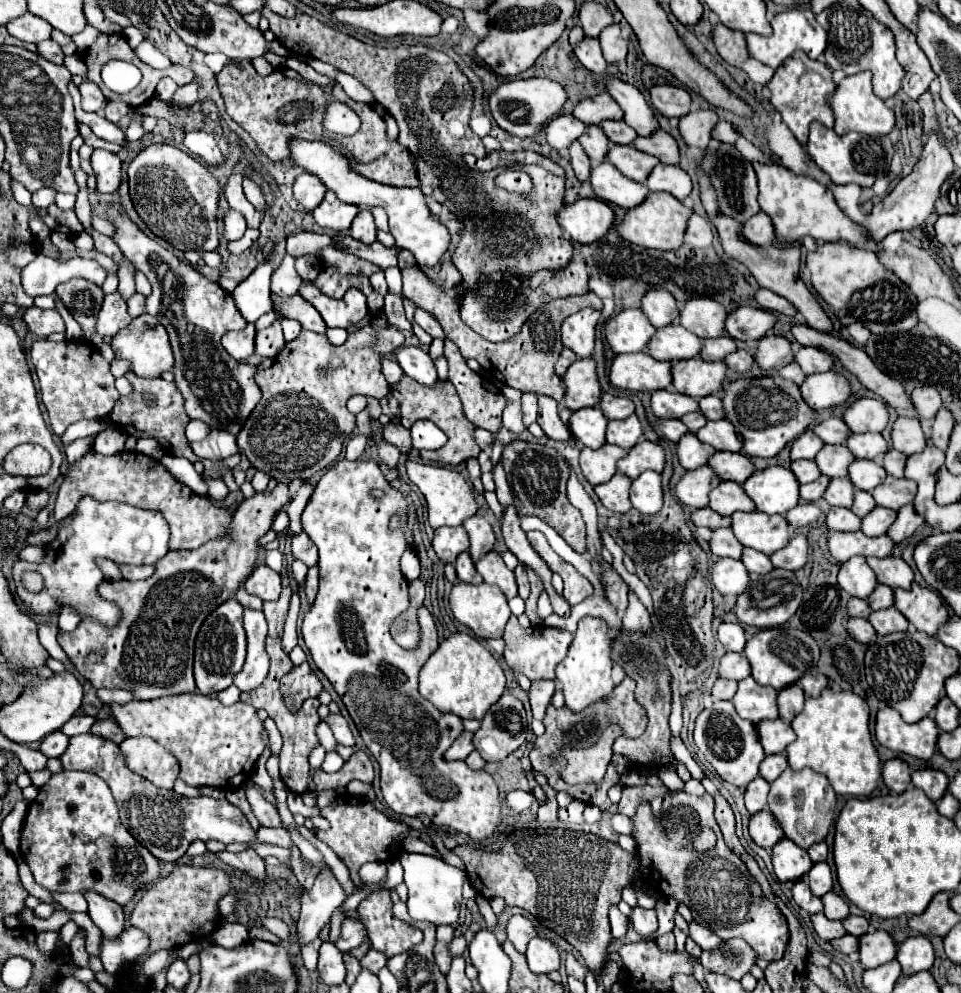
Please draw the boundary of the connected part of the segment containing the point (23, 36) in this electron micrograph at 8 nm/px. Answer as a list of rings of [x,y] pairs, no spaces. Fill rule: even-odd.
[[[25,14],[13,22],[7,24],[7,30],[11,36],[23,40],[23,42],[33,42],[33,44],[39,44],[43,40],[49,40],[51,38],[51,24],[39,16],[33,16],[33,14]]]

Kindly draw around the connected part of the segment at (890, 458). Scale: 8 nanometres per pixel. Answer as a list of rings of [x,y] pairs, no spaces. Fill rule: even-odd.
[[[889,450],[883,458],[883,468],[887,470],[887,474],[895,476],[895,478],[903,478],[903,470],[905,470],[905,464],[907,464],[907,454],[903,452],[897,452],[897,450]]]

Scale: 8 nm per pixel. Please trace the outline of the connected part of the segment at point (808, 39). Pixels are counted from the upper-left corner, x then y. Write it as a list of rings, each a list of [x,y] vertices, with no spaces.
[[[793,8],[793,10],[781,12],[771,20],[771,26],[773,26],[773,34],[767,38],[761,34],[747,34],[747,46],[749,46],[751,58],[757,58],[759,62],[763,62],[771,68],[779,68],[783,64],[783,60],[789,58],[797,50],[807,52],[809,58],[817,58],[827,48],[827,34],[825,34],[825,30],[821,30],[821,26],[815,20],[815,14],[809,8],[805,8],[805,10]]]

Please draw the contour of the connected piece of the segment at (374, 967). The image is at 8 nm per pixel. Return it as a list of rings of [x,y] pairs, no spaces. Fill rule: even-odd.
[[[373,948],[361,958],[361,966],[367,968],[367,970],[371,970],[373,974],[377,974],[385,964],[387,964],[387,958],[381,956],[381,954],[379,954],[377,950],[373,950]]]

